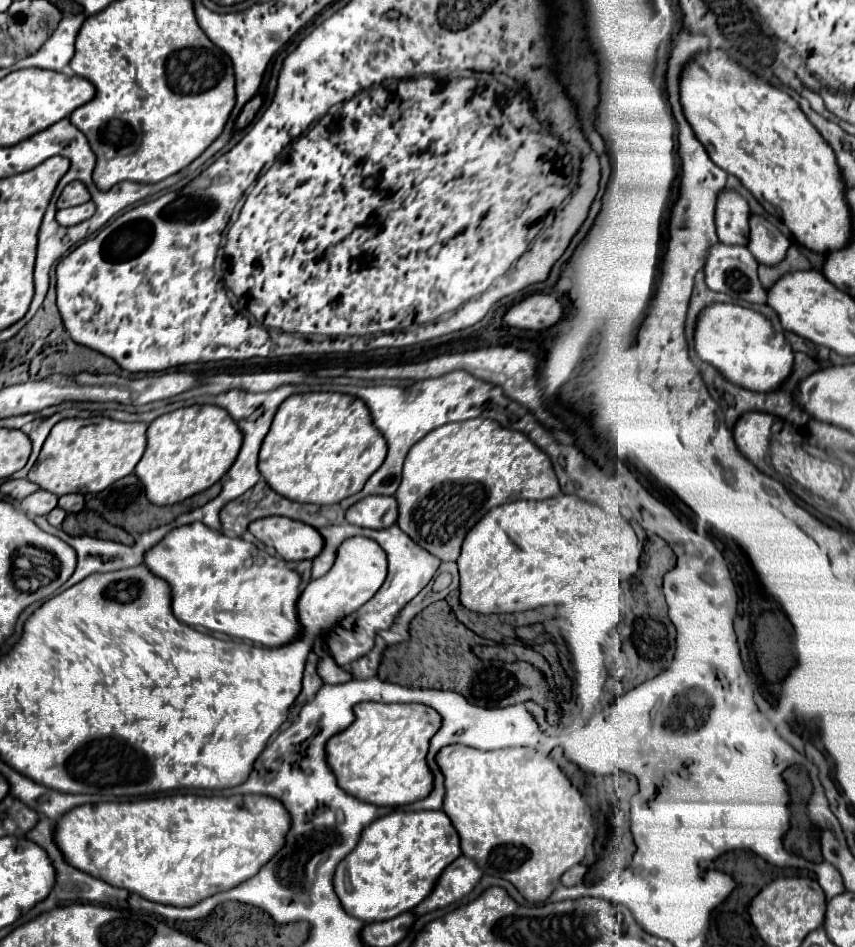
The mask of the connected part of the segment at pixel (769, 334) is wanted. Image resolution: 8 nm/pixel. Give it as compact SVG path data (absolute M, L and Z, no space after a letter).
M714 303L700 313L694 341L698 357L714 365L726 381L748 391L772 393L786 381L794 367L794 353L786 337L784 341L774 341L774 337L774 327L764 315L740 305Z

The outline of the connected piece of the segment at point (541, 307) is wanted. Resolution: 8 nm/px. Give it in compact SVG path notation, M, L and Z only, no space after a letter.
M530 295L524 301L516 303L504 315L504 321L510 327L526 329L526 331L544 331L556 325L562 317L562 305L552 295Z

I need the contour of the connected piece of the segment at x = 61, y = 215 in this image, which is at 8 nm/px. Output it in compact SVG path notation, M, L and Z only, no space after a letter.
M88 201L88 203L82 203L82 205L70 207L70 209L60 209L60 211L56 213L56 221L58 221L60 225L66 225L66 227L78 225L78 223L90 219L90 215L94 215L94 211L96 211L96 209L94 209L94 203Z

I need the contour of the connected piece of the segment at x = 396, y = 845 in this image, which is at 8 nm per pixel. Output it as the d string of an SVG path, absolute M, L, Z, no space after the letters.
M394 811L366 827L356 849L338 865L334 887L344 911L352 917L364 923L386 921L422 903L434 889L442 871L460 855L460 837L444 811Z

